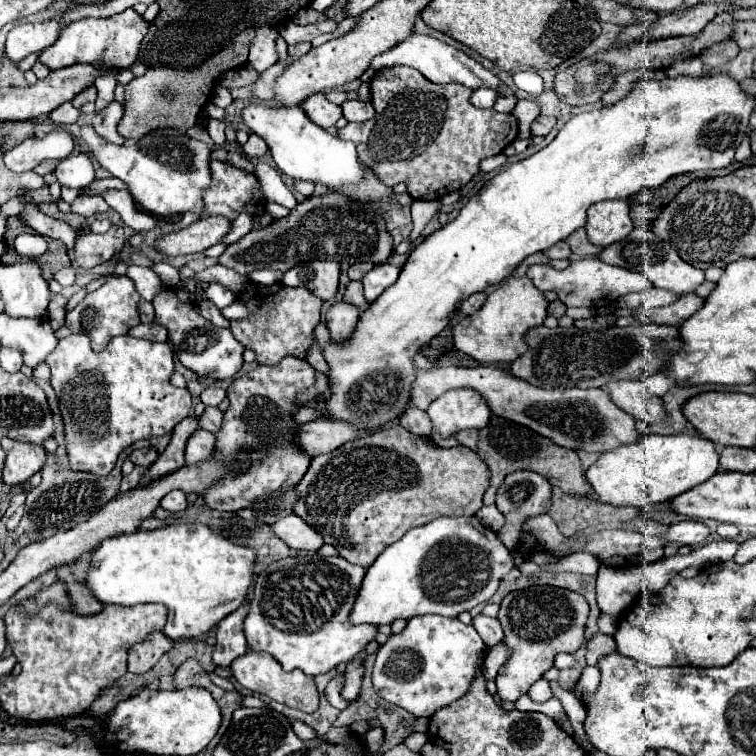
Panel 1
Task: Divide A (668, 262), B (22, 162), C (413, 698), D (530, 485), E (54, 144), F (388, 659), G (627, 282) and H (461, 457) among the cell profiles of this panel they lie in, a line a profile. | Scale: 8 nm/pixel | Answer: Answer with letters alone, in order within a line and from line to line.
A
B E
C F
D
G
H

